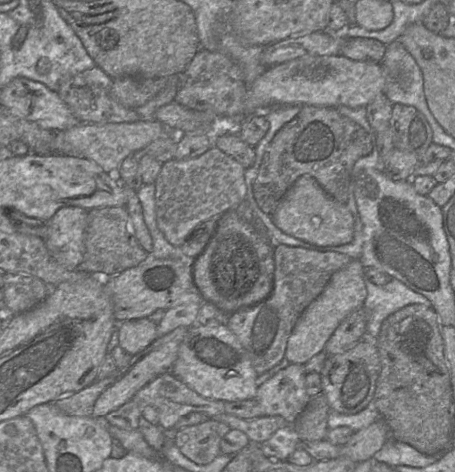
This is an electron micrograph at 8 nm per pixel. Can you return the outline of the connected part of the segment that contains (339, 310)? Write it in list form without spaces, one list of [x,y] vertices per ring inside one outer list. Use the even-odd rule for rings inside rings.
[[[352,260],[332,275],[322,293],[302,312],[288,338],[285,358],[291,364],[304,365],[323,351],[338,325],[352,312],[363,308],[366,296],[365,267],[360,260]]]

